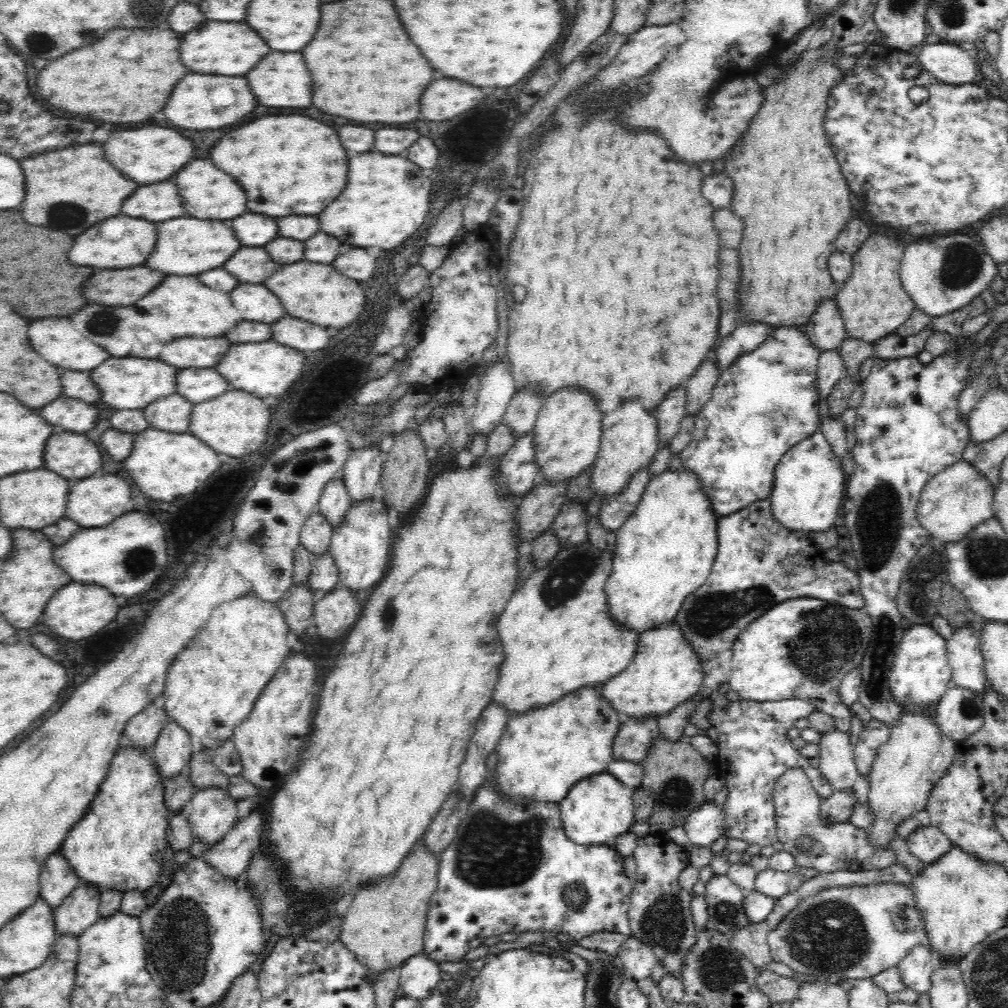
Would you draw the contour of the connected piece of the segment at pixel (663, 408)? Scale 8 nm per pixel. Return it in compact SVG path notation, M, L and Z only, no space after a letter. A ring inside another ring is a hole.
M678 386L669 390L654 411L658 419L658 439L669 444L686 414L686 388Z

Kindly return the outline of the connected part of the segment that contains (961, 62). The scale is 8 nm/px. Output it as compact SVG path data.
M929 42L918 57L926 71L940 83L964 85L974 82L977 62L965 46L941 42Z

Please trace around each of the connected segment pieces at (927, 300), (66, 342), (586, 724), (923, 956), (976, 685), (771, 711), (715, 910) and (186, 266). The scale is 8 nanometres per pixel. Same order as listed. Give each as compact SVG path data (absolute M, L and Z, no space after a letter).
M957 232L943 237L936 235L923 238L926 240L910 242L905 246L899 268L902 286L918 309L925 312L930 318L938 318L974 302L980 294L988 290L988 285L998 274L997 262L986 252L980 242Z
M46 318L46 320L36 320L28 326L28 340L32 344L32 348L46 358L46 362L60 366L60 368L68 368L68 370L92 370L96 368L100 362L104 362L106 358L110 358L100 346L88 342L86 338L82 338L70 324L68 318Z
M585 684L583 687L566 693L558 700L554 700L554 702L548 703L545 707L534 707L529 708L524 712L514 711L513 713L509 713L506 728L504 729L504 732L495 748L499 756L497 764L498 770L492 774L492 776L494 776L494 782L498 784L498 791L500 791L500 793L506 795L508 799L532 799L559 803L565 797L565 794L570 790L570 787L574 786L574 784L576 784L579 780L605 771L609 762L612 762L612 759L614 759L614 738L616 738L618 730L620 730L623 716L618 714L618 711L616 711L616 709L614 709L610 703L606 702L606 699L604 699L602 695L600 695L600 686L601 684Z
M915 944L897 964L902 981L919 994L930 990L929 978L937 967L938 953L928 944Z
M974 628L954 629L947 639L946 652L952 685L982 694L988 682L980 638L979 630Z
M740 698L724 706L713 705L709 710L710 727L718 731L715 744L719 752L714 760L714 772L724 777L724 784L728 785L728 800L722 805L728 838L740 838L762 847L777 841L774 788L778 778L788 770L802 769L822 800L835 791L819 768L812 768L800 756L788 736L795 720L819 711L817 704L800 699L754 702Z
M727 874L710 875L703 894L707 904L707 924L730 937L735 930L750 923L743 907L745 894Z
M174 218L158 224L156 244L146 258L146 268L158 270L166 276L196 276L206 270L220 268L236 250L240 248L232 230L218 220L194 220L194 218Z

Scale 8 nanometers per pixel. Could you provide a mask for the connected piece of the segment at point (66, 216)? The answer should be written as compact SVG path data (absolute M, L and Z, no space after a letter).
M96 144L38 154L19 162L24 174L24 200L18 208L22 218L32 226L46 226L68 236L78 236L96 222L116 216L124 198L138 188L110 168Z

